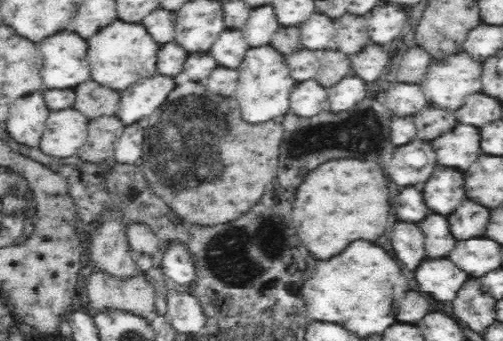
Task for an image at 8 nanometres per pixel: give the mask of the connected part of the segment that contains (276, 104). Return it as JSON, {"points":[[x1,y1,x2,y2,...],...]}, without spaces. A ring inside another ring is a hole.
{"points":[[271,46,251,48,251,50,247,50,245,60,241,62,241,66,237,70,239,70,237,100,239,100,241,116,245,122,251,122,251,124,267,122,289,110,289,94,295,86,295,80,289,76,287,64,277,50,273,50]]}

